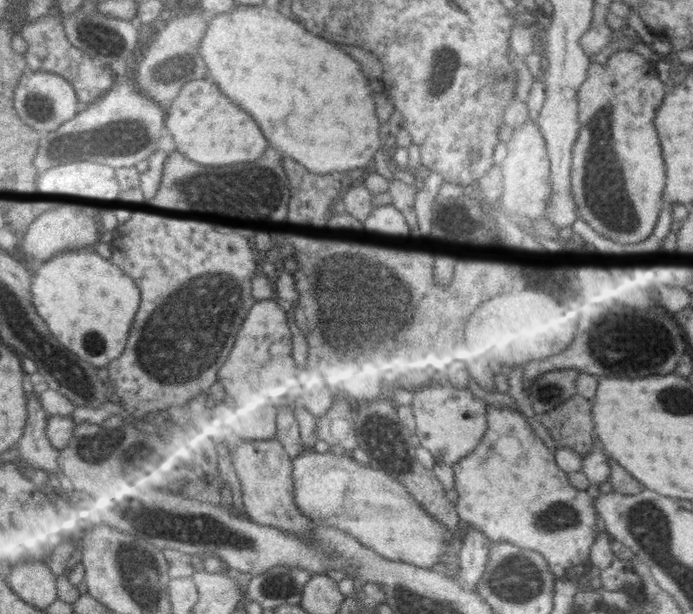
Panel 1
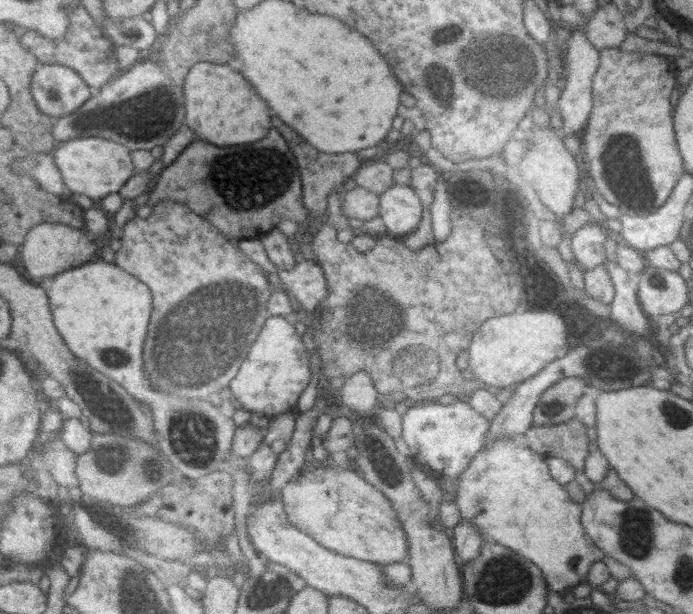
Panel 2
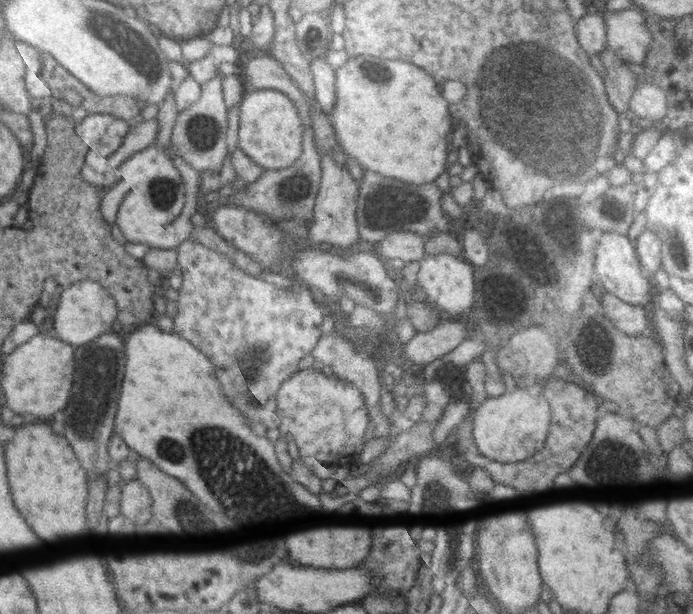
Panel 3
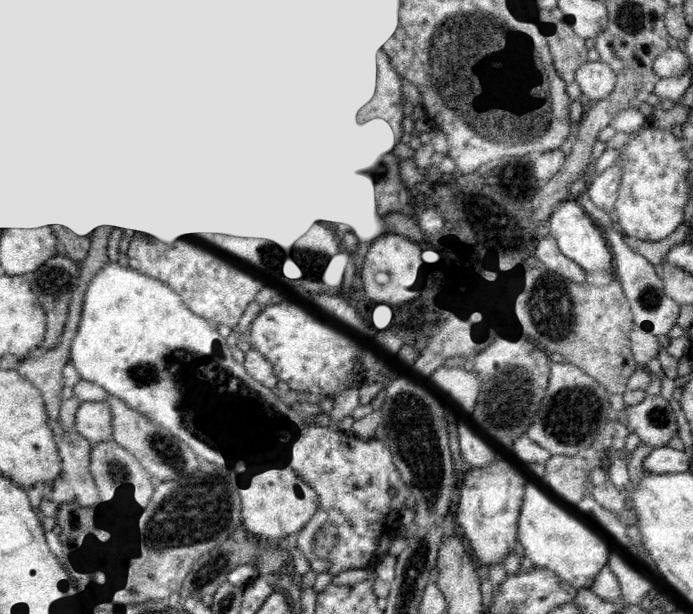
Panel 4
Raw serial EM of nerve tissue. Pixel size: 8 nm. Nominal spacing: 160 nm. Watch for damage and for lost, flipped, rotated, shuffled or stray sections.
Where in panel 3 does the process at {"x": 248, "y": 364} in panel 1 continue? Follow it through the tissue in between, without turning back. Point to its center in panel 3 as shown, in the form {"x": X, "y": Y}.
{"x": 324, "y": 419}

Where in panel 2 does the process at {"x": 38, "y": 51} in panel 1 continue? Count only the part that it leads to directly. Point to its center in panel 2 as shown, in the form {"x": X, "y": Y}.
{"x": 93, "y": 56}

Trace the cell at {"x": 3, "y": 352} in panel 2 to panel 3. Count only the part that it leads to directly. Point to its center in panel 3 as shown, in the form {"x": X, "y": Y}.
{"x": 45, "y": 481}

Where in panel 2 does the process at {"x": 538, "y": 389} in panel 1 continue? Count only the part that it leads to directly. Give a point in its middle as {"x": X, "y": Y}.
{"x": 557, "y": 405}

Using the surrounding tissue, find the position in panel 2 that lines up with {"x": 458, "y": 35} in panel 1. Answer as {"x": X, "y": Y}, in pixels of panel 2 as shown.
{"x": 468, "y": 23}

